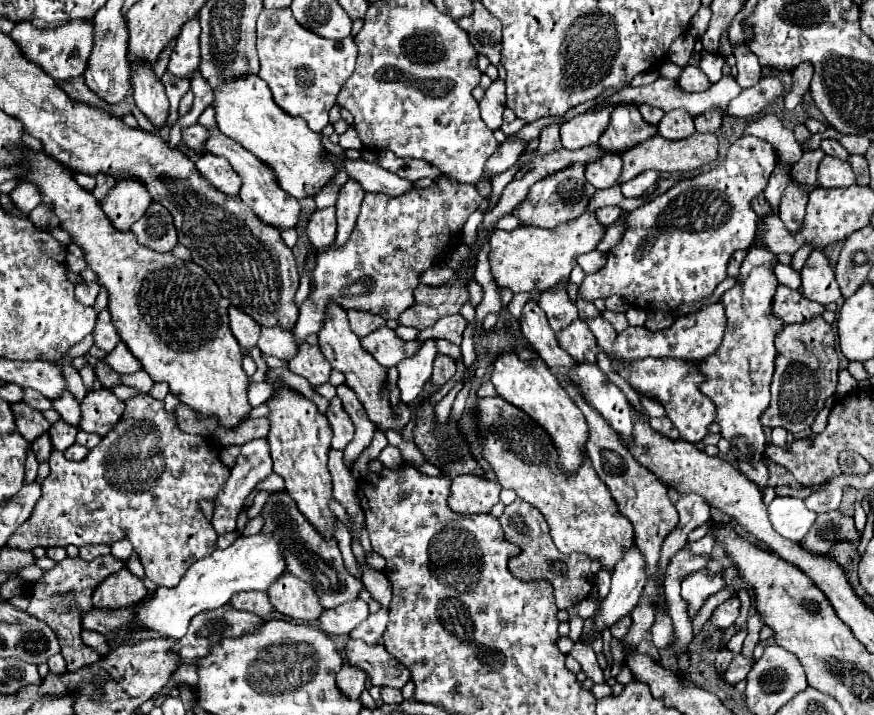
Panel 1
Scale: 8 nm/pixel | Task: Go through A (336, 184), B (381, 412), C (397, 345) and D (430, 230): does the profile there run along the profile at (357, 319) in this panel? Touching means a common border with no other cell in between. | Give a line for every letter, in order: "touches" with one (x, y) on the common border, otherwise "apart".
A: apart
B: touches (350, 327)
C: touches (372, 331)
D: touches (369, 311)

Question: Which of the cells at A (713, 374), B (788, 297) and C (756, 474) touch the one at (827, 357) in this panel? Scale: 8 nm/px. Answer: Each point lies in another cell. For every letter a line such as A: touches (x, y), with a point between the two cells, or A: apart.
A: touches (772, 376)
B: touches (803, 321)
C: apart

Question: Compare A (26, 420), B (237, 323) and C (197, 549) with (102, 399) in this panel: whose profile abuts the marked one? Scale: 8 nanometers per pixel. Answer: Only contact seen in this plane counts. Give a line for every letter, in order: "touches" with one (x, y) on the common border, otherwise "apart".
A: apart
B: apart
C: touches (117, 422)

